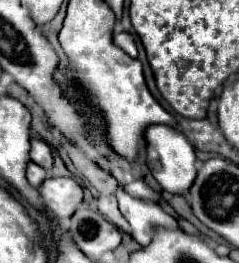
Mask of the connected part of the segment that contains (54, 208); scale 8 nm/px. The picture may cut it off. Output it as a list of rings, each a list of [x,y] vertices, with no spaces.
[[[70,177],[62,179],[46,179],[38,189],[48,211],[58,219],[70,219],[76,207],[84,201],[84,191],[78,181]]]

